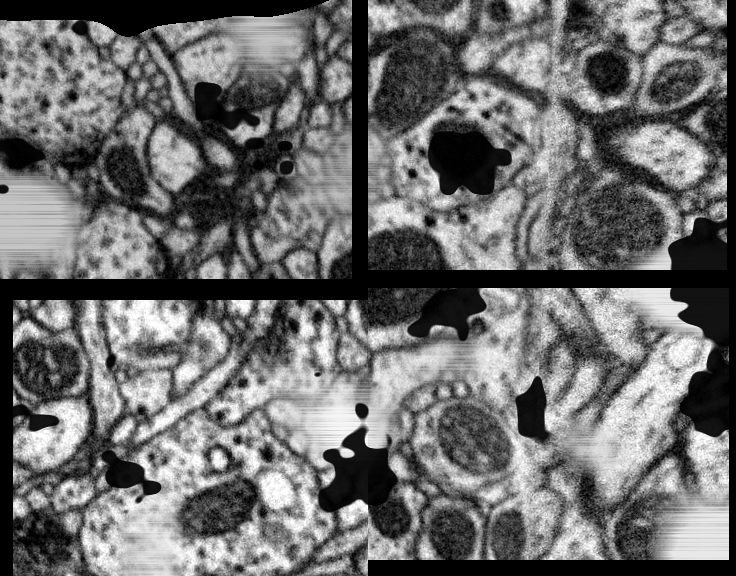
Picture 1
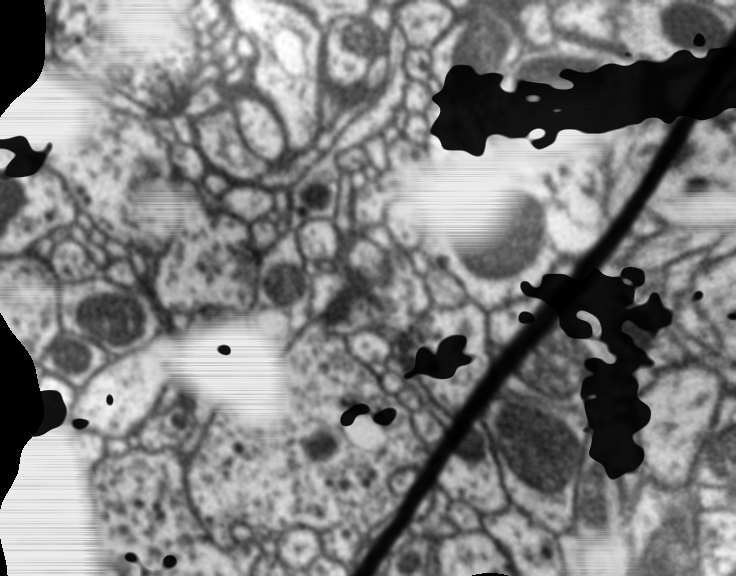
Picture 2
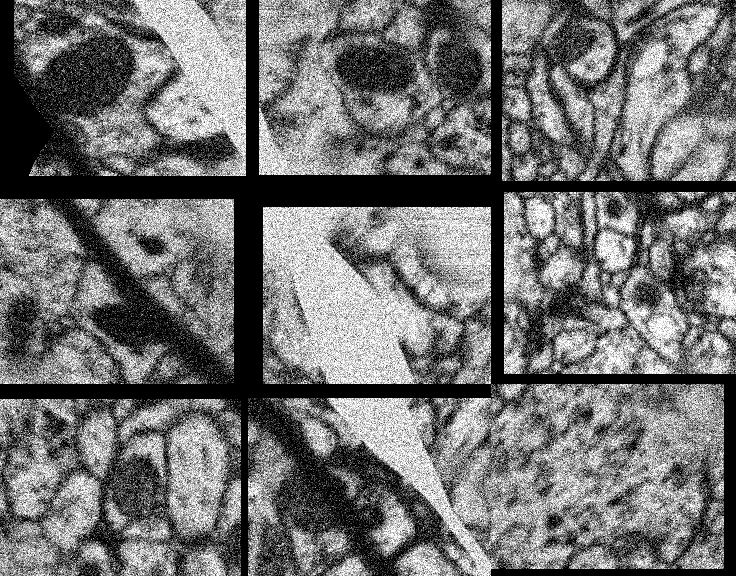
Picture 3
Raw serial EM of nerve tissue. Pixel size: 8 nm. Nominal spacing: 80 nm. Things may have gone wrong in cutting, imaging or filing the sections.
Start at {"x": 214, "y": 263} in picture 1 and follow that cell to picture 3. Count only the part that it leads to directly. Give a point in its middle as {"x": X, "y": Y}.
{"x": 612, "y": 251}

